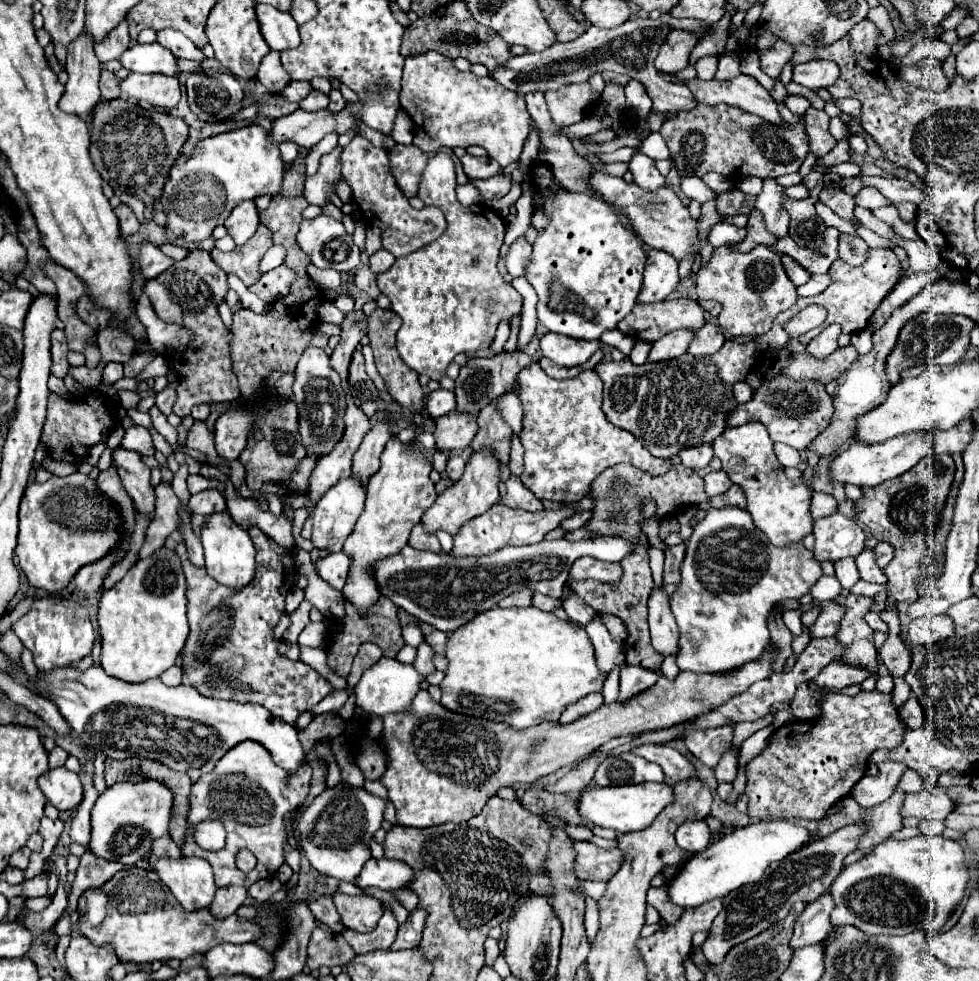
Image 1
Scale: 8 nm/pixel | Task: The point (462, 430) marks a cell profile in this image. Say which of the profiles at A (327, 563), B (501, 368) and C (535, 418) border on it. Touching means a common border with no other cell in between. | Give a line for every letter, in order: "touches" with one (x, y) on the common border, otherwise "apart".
A: apart
B: touches (466, 412)
C: apart

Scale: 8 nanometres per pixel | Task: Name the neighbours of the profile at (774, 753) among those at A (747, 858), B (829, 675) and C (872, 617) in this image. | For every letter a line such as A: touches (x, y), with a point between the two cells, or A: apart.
A: touches (773, 819)
B: touches (831, 690)
C: apart

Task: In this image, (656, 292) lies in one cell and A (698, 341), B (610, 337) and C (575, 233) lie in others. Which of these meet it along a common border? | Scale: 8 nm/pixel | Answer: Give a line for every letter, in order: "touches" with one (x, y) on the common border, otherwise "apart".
A: apart
B: apart
C: touches (642, 276)

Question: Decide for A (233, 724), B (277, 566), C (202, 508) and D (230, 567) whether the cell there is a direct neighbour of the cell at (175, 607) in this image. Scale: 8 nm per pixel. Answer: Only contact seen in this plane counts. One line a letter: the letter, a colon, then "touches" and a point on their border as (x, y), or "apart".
A: touches (123, 679)
B: touches (185, 597)
C: apart
D: apart

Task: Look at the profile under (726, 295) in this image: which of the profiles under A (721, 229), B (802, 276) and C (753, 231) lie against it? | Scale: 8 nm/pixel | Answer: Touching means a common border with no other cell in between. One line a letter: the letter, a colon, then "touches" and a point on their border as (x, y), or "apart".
A: touches (725, 245)
B: touches (785, 272)
C: touches (753, 248)

